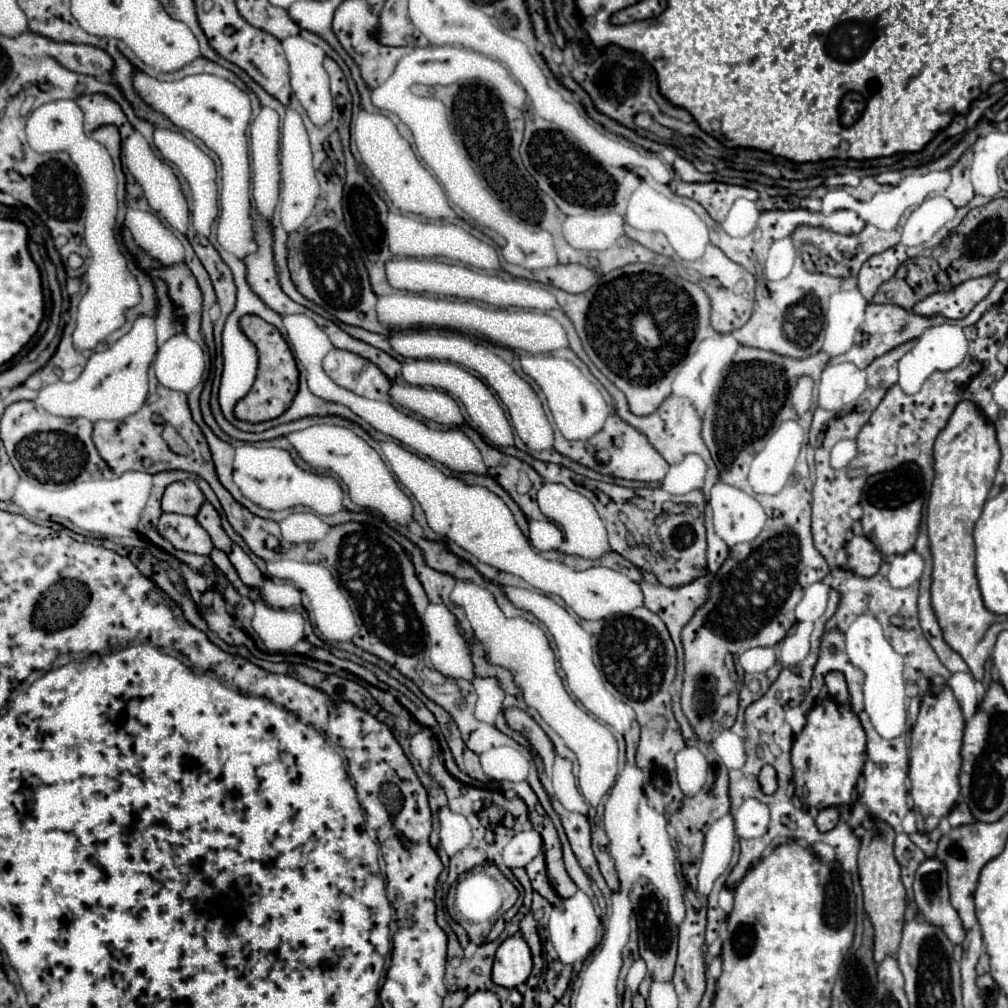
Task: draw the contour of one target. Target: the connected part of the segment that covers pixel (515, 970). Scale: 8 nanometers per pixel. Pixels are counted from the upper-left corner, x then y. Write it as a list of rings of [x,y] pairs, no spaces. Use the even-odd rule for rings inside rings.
[[[515,934],[499,946],[493,962],[491,980],[503,988],[517,988],[529,978],[531,968],[533,960],[529,946],[519,934]]]

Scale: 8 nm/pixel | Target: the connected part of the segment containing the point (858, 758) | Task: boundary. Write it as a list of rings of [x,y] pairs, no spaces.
[[[827,698],[807,714],[807,724],[793,742],[791,764],[797,798],[805,804],[805,808],[817,810],[849,804],[865,760],[865,732],[859,718],[851,708],[839,706],[837,702]]]

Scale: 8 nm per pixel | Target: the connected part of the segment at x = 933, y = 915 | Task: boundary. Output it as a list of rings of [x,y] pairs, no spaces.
[[[937,858],[925,860],[915,872],[913,892],[919,916],[925,918],[929,924],[943,928],[943,932],[947,932],[947,938],[953,944],[961,944],[965,930],[959,920],[959,914],[949,904],[947,872],[943,862],[939,862]]]

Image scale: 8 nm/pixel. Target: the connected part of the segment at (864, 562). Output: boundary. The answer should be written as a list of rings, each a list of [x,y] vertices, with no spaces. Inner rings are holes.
[[[853,536],[847,542],[847,558],[849,570],[857,576],[875,576],[883,562],[881,552],[865,536]]]

